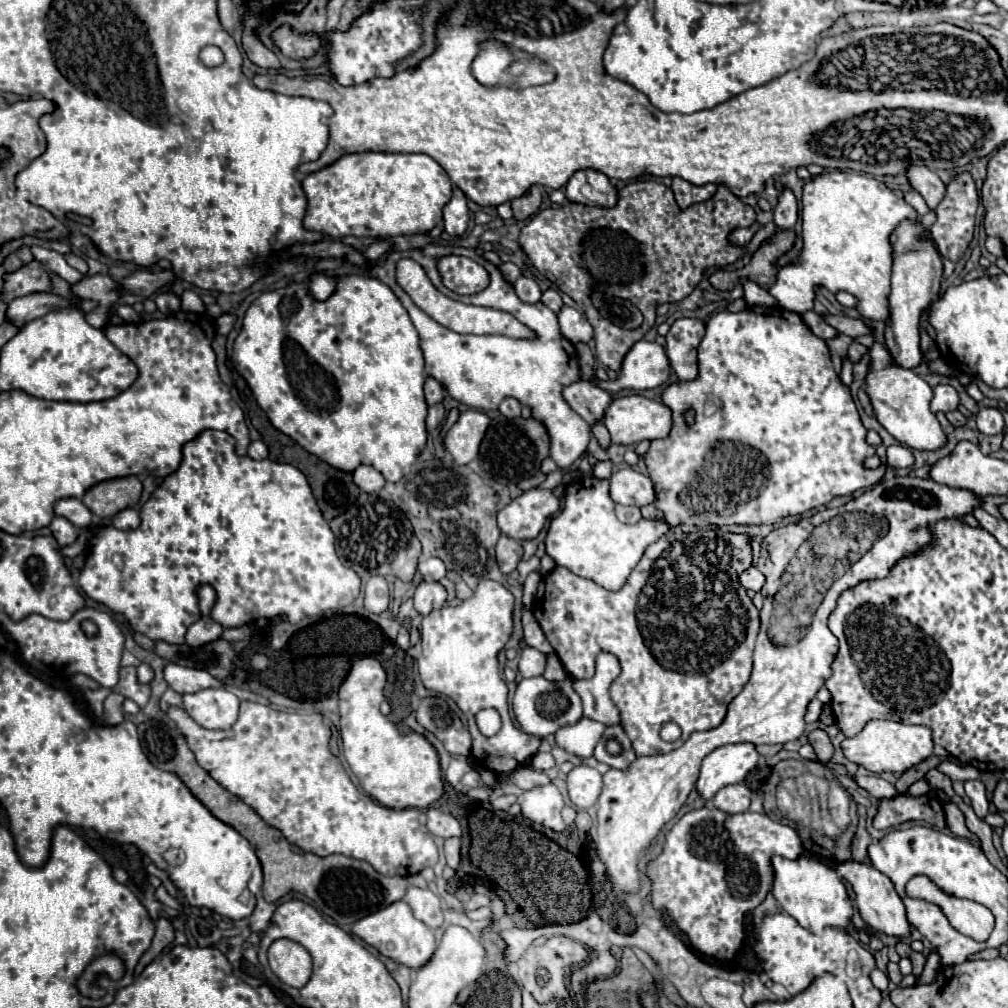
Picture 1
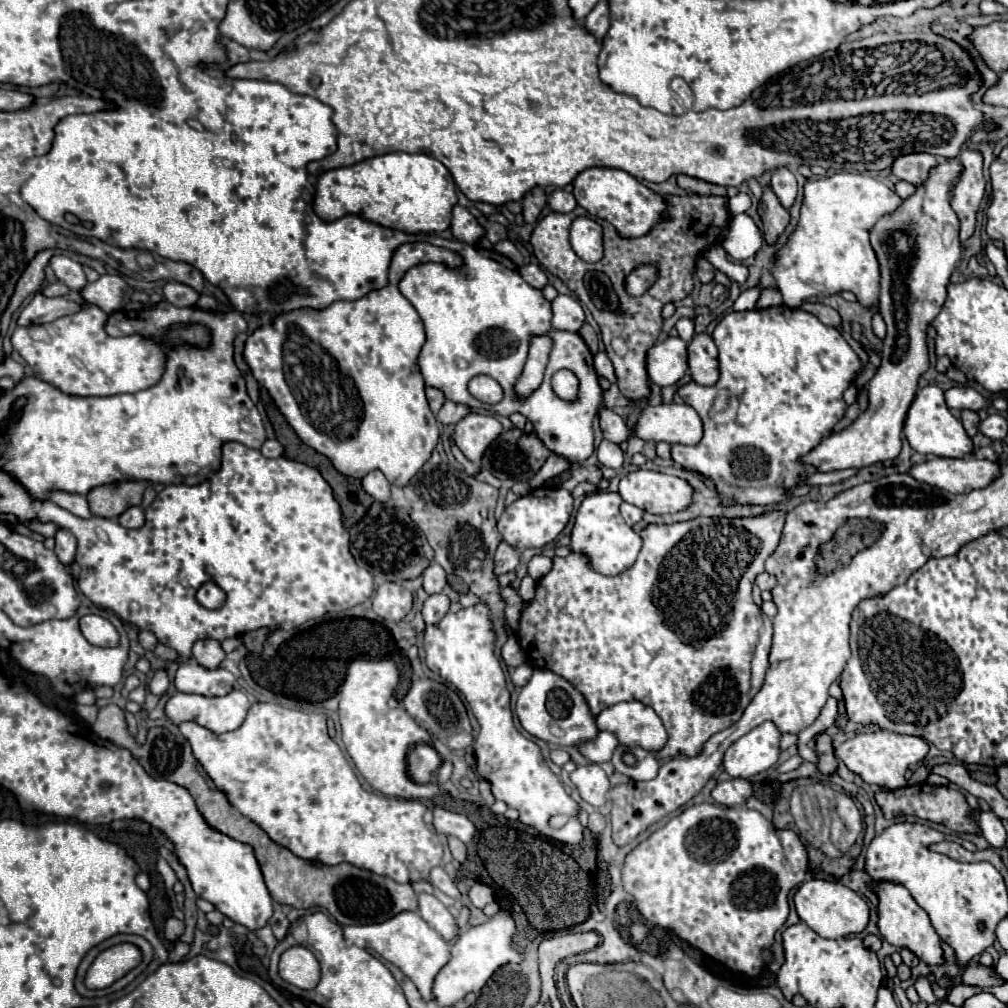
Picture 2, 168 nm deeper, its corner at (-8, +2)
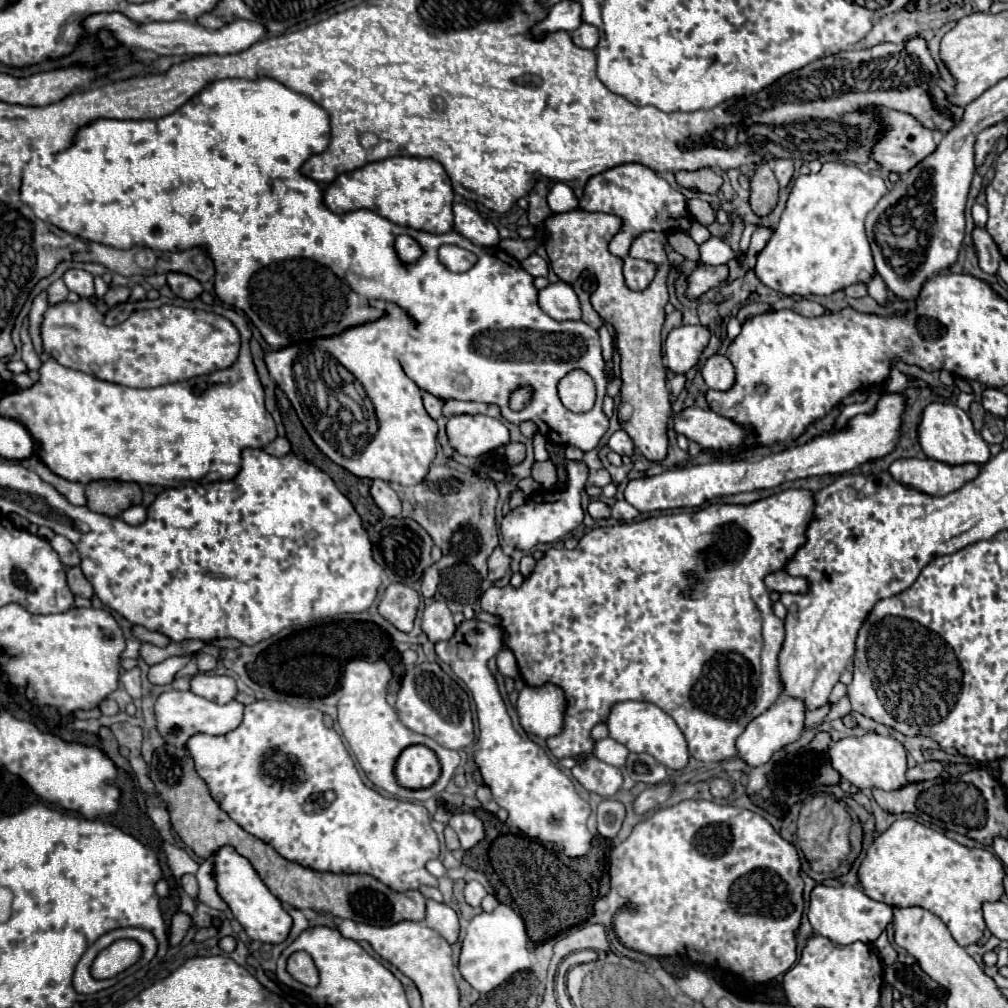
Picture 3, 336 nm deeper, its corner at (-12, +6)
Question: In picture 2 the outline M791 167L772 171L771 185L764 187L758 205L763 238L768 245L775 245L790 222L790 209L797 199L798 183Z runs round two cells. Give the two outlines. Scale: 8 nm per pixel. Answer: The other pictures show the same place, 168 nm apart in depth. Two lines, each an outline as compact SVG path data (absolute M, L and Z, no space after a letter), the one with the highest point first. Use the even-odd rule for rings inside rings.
M791 167L778 168L772 171L770 189L779 198L781 205L790 210L797 199L798 183Z
M767 186L764 187L763 196L760 198L758 212L762 219L762 234L765 242L768 245L775 245L789 226L790 210L781 205L779 198L775 196L770 186Z

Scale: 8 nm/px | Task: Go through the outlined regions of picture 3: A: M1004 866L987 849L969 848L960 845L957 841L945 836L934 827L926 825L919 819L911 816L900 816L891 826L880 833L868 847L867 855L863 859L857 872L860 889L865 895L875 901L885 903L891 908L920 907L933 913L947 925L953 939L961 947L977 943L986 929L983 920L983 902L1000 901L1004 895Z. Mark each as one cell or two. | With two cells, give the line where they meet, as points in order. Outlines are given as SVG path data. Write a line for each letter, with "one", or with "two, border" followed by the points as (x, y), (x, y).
A: one

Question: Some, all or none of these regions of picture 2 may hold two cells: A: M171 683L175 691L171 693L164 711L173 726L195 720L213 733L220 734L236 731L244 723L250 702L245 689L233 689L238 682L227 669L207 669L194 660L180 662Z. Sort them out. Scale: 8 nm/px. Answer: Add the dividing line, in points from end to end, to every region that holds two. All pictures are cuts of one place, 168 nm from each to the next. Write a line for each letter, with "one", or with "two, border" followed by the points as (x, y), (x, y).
A: two, border (233, 689), (215, 696), (175, 691)

